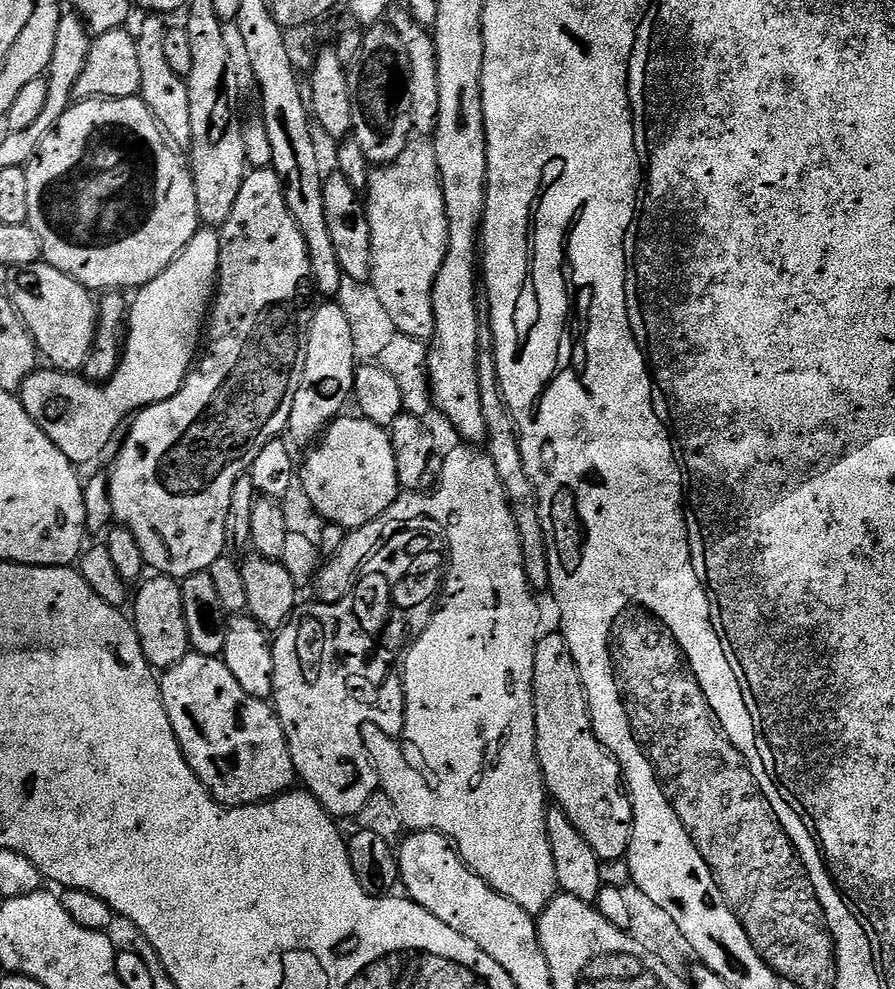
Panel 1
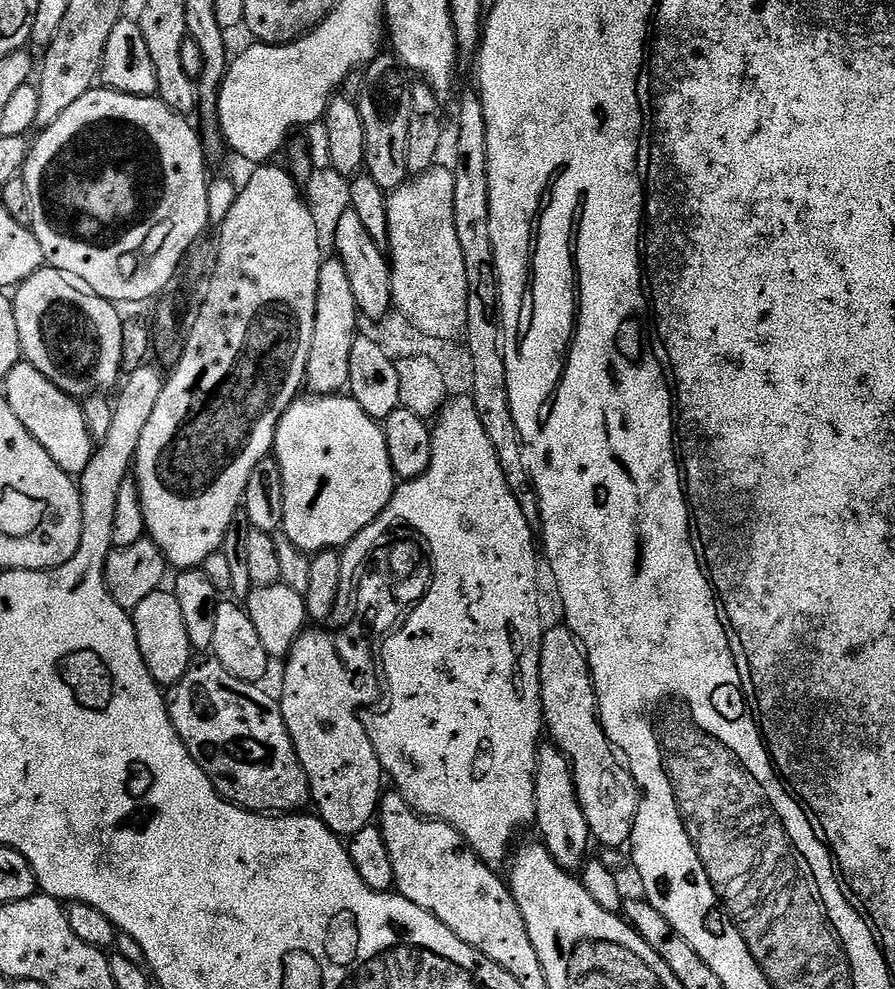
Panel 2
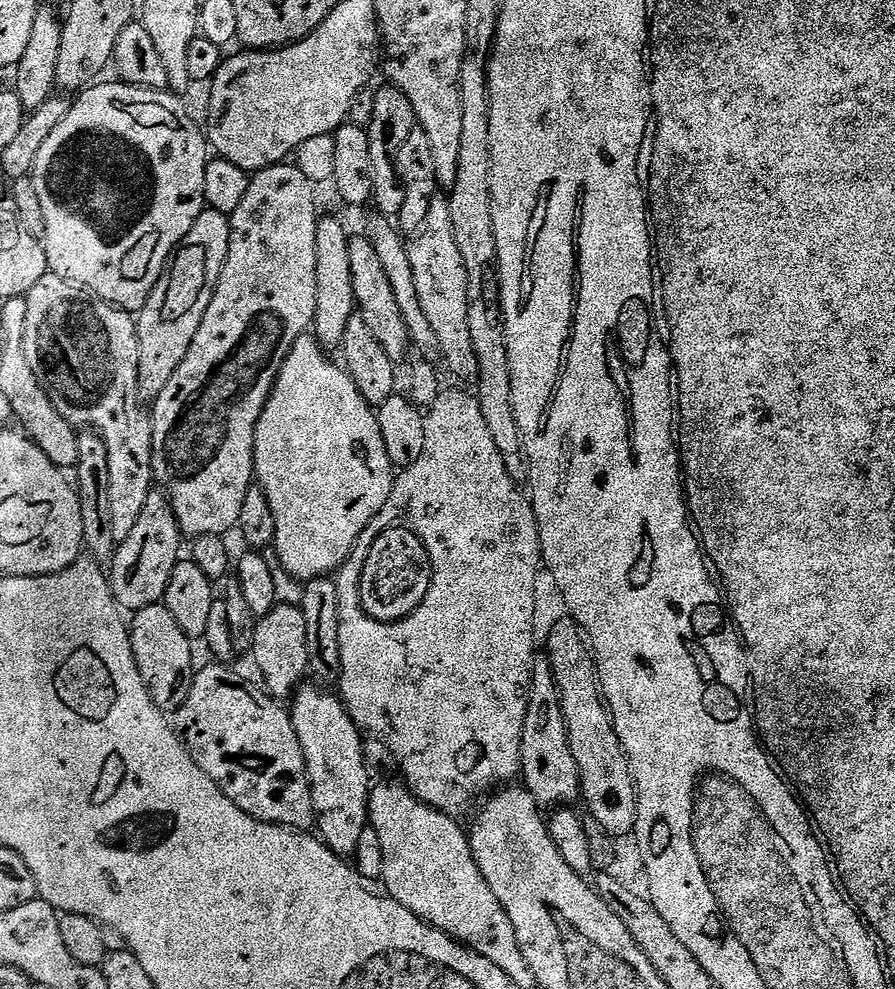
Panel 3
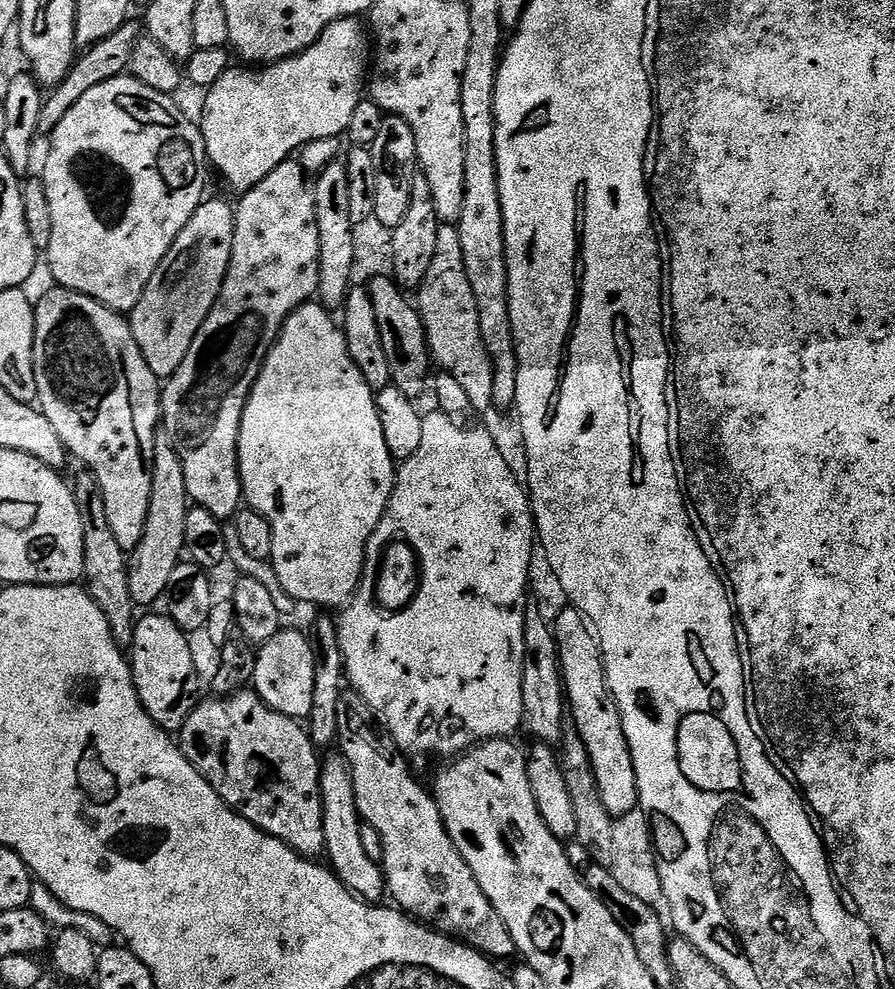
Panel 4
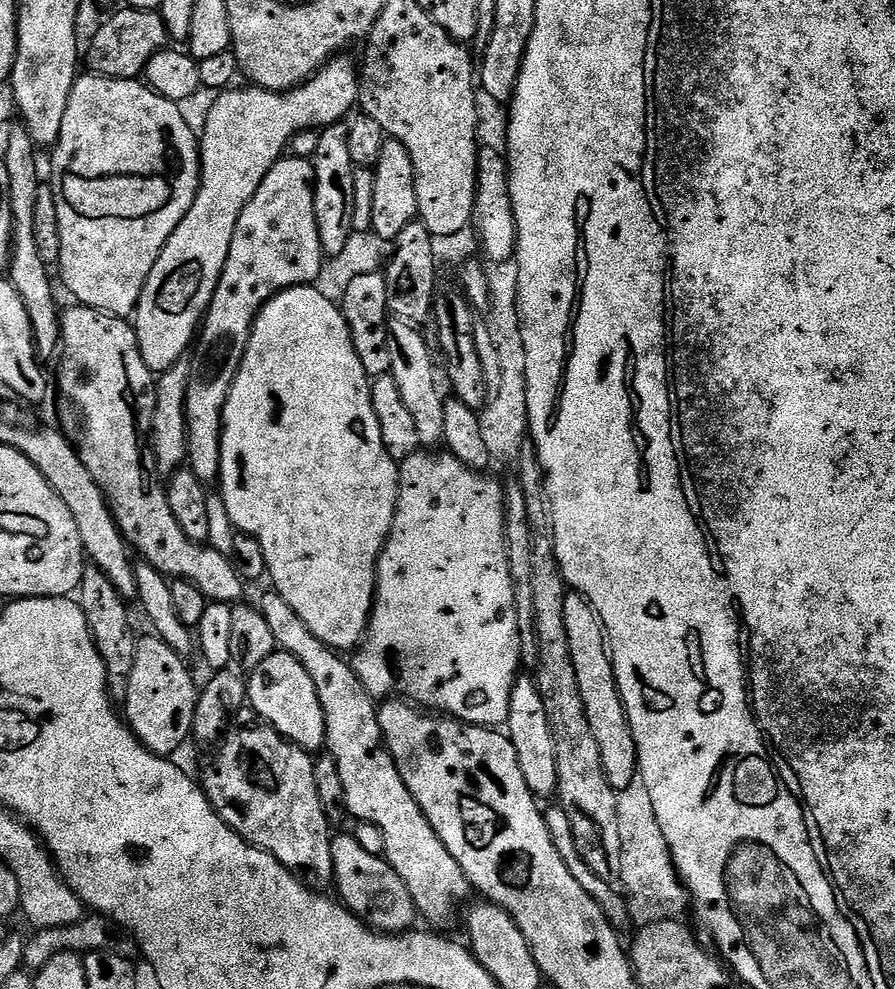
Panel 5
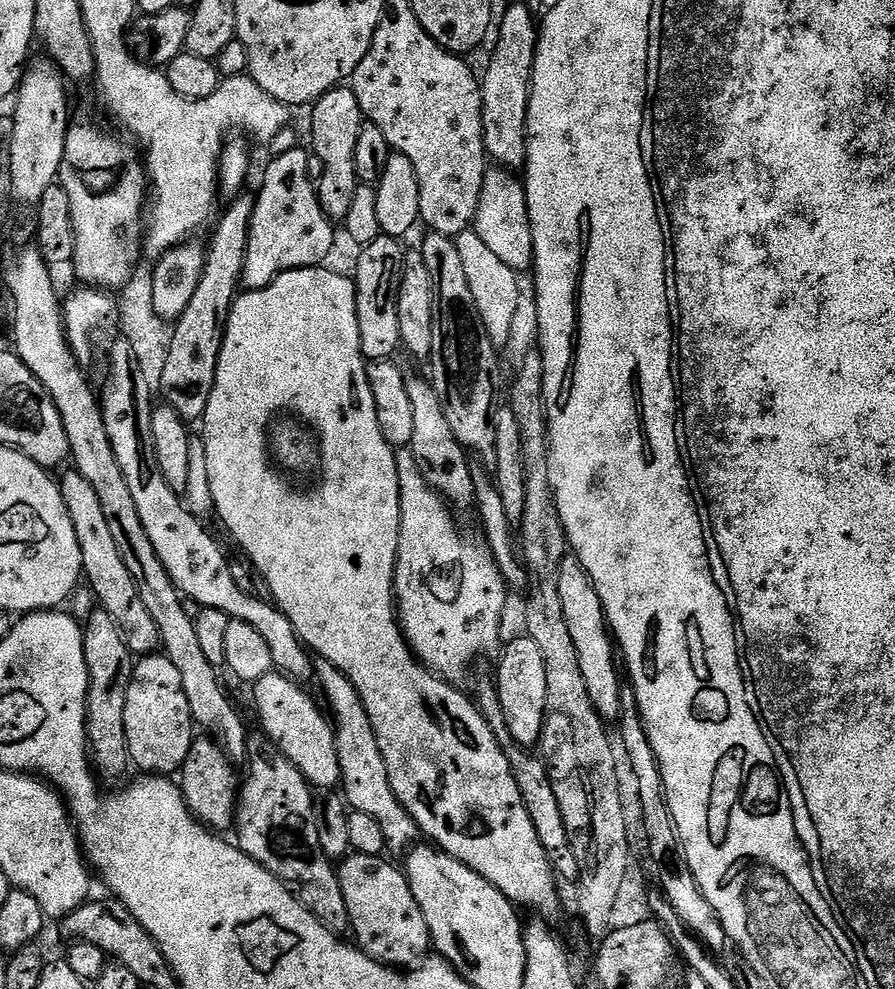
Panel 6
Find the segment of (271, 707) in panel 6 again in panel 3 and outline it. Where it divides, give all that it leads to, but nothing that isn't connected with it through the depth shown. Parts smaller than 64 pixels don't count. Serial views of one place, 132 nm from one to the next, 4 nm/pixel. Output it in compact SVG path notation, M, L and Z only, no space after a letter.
M277 603L276 607L270 610L270 614L259 617L256 621L254 646L250 656L251 659L256 659L256 668L261 676L259 679L268 695L273 698L291 697L309 675L306 618L300 607Z

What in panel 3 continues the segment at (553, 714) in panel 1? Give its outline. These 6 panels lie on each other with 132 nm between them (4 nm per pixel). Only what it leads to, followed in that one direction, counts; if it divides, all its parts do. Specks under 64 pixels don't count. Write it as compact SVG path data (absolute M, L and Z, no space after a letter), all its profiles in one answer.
M563 618L548 632L548 652L546 659L550 662L554 678L558 682L558 690L562 698L562 714L566 714L566 726L570 734L570 750L574 750L574 758L580 771L580 790L582 804L588 807L587 815L602 826L613 838L624 838L636 830L636 781L632 779L632 769L628 767L628 757L612 725L612 714L602 695L600 677L596 670L596 653L592 651L592 642L587 632L571 618Z

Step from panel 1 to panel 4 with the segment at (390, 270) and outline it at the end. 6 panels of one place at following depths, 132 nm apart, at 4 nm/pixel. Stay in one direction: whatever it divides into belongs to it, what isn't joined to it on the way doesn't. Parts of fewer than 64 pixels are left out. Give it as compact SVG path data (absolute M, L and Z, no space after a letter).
M441 226L438 230L434 262L430 262L430 270L419 286L418 295L418 311L424 323L431 359L435 363L437 360L443 371L454 374L455 380L462 385L462 391L470 398L473 413L488 412L493 407L494 366L488 348L482 342L478 306L474 302L474 290L470 290L470 278L466 278L462 238L458 238L455 226Z

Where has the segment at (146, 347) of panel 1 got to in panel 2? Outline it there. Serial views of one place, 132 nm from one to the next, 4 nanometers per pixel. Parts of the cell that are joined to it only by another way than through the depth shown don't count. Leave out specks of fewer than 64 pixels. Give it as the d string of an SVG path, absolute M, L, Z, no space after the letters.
M21 362L10 370L8 379L2 384L3 395L10 402L10 410L18 414L18 422L30 430L30 434L44 447L46 454L58 462L63 472L78 478L90 466L94 451L94 442L90 430L86 430L86 418L80 409L81 401L74 396L67 396L54 382L47 380L33 364Z

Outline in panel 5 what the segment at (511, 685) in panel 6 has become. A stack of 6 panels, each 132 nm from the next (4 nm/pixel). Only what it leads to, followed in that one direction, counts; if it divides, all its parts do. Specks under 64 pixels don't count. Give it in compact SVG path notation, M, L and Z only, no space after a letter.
M528 674L517 675L514 690L510 694L510 714L506 725L506 735L512 741L514 754L518 754L518 766L537 798L556 796L558 786L558 750L554 750L554 734L546 718L546 706L542 700L537 681Z

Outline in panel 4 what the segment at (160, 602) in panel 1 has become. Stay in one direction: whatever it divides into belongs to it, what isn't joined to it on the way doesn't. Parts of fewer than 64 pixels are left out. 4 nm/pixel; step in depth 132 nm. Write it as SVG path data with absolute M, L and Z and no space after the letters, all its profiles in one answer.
M167 614L141 615L132 629L130 663L138 698L146 714L169 734L179 733L201 695L200 676L196 673L196 660L188 640L191 640L189 633L182 631Z

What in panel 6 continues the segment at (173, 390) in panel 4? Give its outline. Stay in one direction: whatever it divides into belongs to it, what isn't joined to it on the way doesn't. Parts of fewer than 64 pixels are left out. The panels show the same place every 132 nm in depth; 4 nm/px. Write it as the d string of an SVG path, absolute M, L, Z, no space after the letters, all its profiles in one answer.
M298 146L281 156L269 159L264 172L264 185L255 193L256 205L250 222L250 240L246 246L243 287L249 292L257 292L270 286L283 272L293 272L296 268L315 268L327 261L336 232L333 221L322 210L317 185L308 177L308 156L303 147Z

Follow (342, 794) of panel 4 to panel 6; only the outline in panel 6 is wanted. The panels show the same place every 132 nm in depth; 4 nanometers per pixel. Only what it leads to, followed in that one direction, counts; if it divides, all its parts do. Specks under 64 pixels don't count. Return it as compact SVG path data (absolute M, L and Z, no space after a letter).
M349 854L345 860L339 861L342 898L346 898L350 932L356 935L354 940L360 951L379 964L387 964L397 970L411 970L429 955L432 936L410 890L407 875L386 861L384 856L355 854Z

